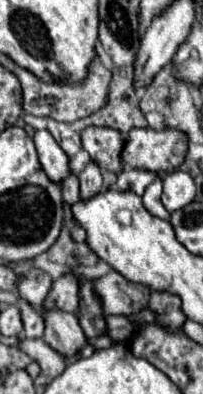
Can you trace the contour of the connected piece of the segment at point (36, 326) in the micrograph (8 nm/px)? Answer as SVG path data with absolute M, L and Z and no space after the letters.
M19 301L19 311L21 311L21 319L23 319L23 329L27 337L43 337L43 319L41 313L37 313L29 303Z

